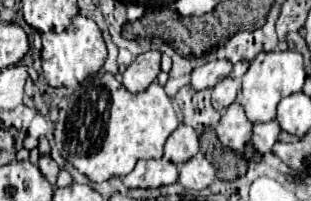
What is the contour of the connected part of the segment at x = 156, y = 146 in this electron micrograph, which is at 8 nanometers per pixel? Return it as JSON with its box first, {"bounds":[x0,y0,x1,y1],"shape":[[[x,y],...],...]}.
{"bounds":[54,74,178,182],"shape":[[[112,74],[84,80],[60,108],[54,140],[60,154],[92,182],[126,176],[140,158],[162,158],[166,138],[176,130],[178,118],[172,100],[158,82],[148,90],[130,94]]]}

